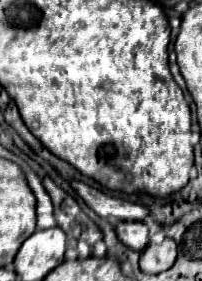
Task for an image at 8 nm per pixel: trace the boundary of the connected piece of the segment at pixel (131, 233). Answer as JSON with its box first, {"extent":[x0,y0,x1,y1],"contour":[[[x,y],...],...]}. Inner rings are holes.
{"extent":[115,221,149,251],"contour":[[[119,221],[115,225],[115,233],[123,245],[127,245],[133,251],[143,251],[143,247],[149,241],[149,229],[145,223],[135,221]]]}

